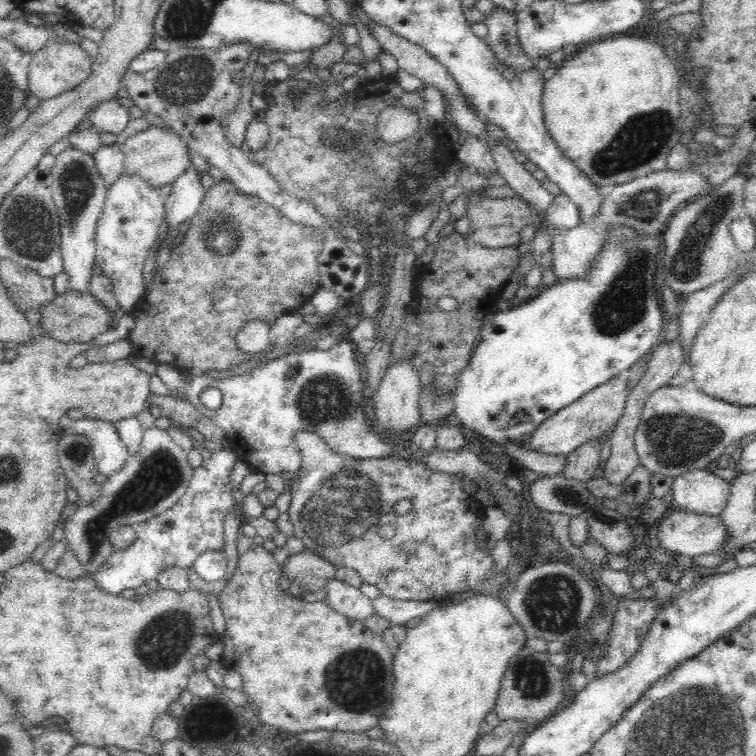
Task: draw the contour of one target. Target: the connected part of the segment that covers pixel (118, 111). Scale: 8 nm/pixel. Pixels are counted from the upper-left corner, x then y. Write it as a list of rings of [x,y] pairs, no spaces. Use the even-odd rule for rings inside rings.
[[[110,99],[92,107],[86,120],[99,132],[111,132],[118,135],[126,128],[131,118],[128,110],[129,108],[120,105],[117,99]]]

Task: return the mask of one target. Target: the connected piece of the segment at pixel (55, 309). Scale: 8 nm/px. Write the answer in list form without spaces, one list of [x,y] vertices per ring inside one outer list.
[[[67,290],[64,294],[57,296],[55,300],[40,310],[42,318],[40,318],[40,328],[33,329],[35,334],[43,334],[50,338],[65,343],[87,343],[104,334],[113,331],[110,327],[112,314],[104,307],[92,294],[83,294]]]

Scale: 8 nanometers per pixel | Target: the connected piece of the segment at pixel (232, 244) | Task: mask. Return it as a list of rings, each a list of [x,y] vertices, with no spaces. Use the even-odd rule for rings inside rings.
[[[226,177],[207,189],[204,195],[204,200],[202,200],[199,206],[198,213],[189,221],[190,228],[188,228],[184,238],[181,239],[180,246],[173,250],[172,256],[170,256],[170,261],[165,264],[164,269],[160,273],[155,273],[152,281],[146,284],[144,295],[130,310],[135,325],[129,332],[128,339],[132,343],[134,357],[145,358],[156,364],[166,364],[167,366],[172,366],[174,369],[178,369],[180,372],[192,371],[193,374],[201,375],[203,372],[230,370],[231,368],[238,366],[239,363],[254,359],[254,356],[246,356],[242,353],[239,350],[238,345],[235,343],[235,336],[244,324],[252,322],[252,320],[263,320],[264,322],[273,324],[278,316],[288,314],[288,312],[291,311],[296,311],[296,308],[302,306],[302,304],[310,302],[310,300],[312,300],[312,294],[321,288],[321,279],[317,268],[317,258],[325,245],[324,236],[319,229],[291,222],[273,206],[260,200],[257,196],[247,195],[236,190],[233,182],[229,181]],[[224,290],[234,290],[240,298],[240,303],[238,307],[224,310],[222,314],[218,314],[218,311],[212,304],[216,304],[216,302],[220,300],[220,292],[224,292]]]

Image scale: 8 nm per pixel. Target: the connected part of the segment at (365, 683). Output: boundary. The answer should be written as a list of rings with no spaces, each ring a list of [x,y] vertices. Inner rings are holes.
[[[256,543],[238,557],[235,573],[218,596],[225,618],[225,631],[218,638],[224,642],[222,666],[242,676],[242,690],[257,709],[255,719],[276,729],[297,735],[320,729],[364,732],[377,728],[380,715],[390,709],[393,698],[394,649],[384,643],[381,635],[366,628],[362,621],[336,612],[325,600],[313,602],[320,604],[324,622],[296,622],[298,612],[304,608],[300,608],[300,596],[291,597],[288,591],[278,589],[281,567],[273,553]]]

